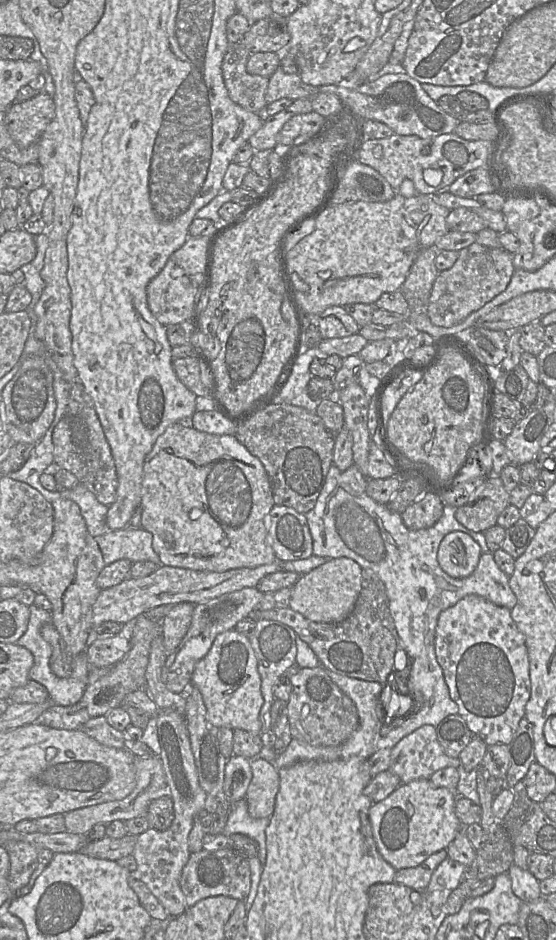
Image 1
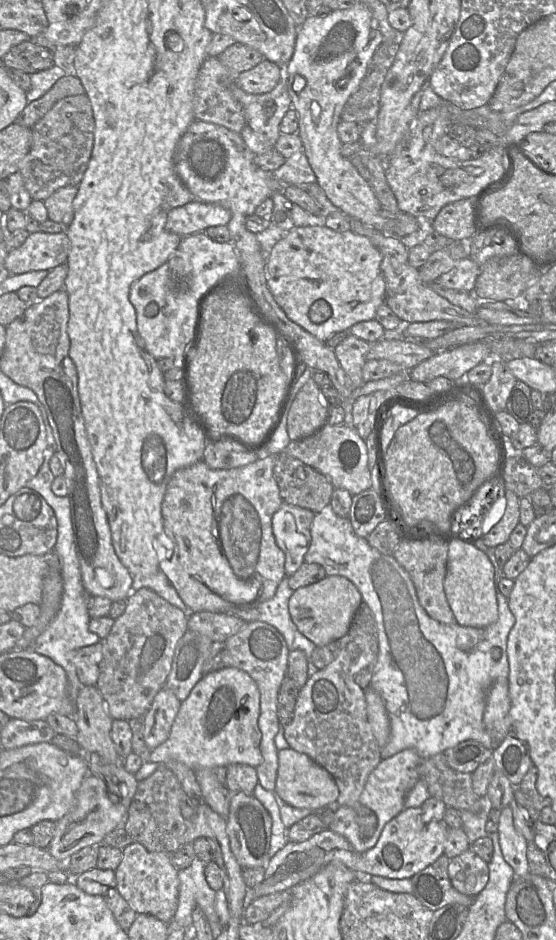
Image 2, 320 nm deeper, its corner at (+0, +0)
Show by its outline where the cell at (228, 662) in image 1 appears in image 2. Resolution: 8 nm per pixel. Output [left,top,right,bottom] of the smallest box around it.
[149,667,263,771]

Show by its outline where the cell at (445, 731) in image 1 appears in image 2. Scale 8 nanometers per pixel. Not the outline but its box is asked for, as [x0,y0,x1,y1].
[443,739,492,774]

